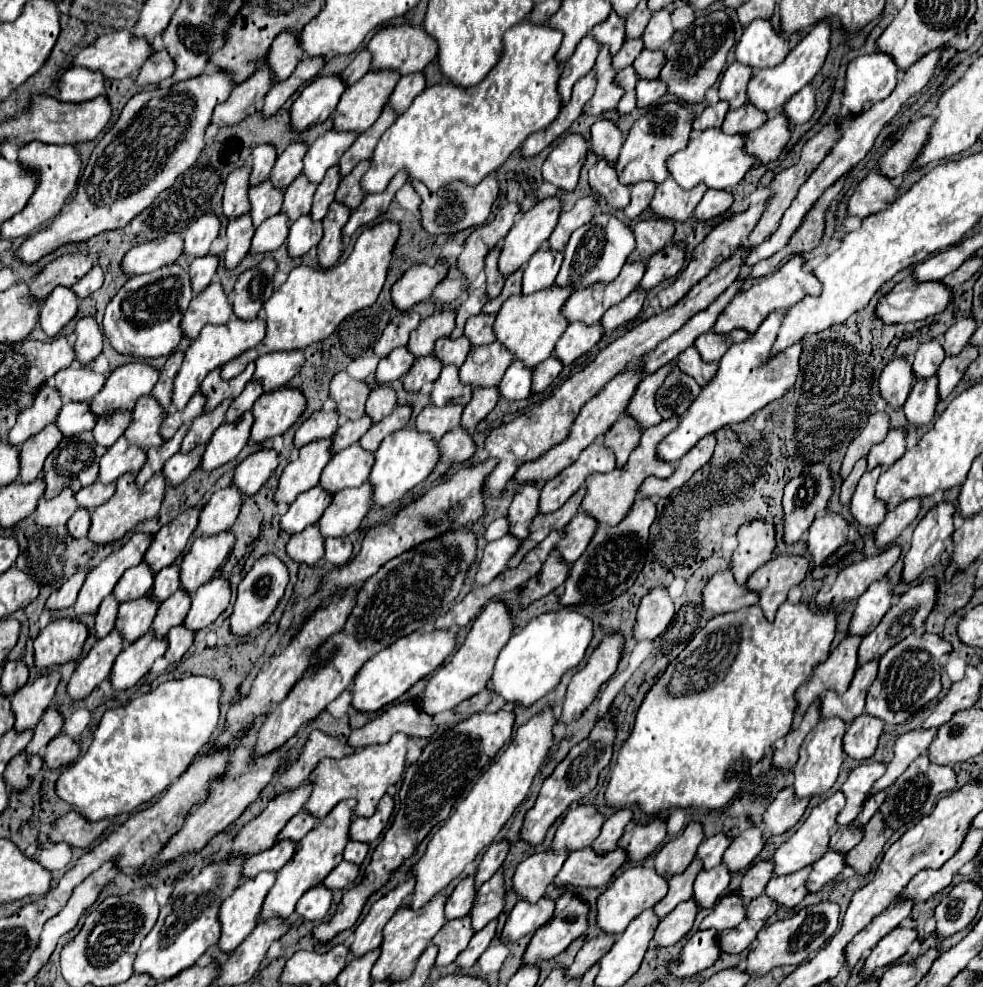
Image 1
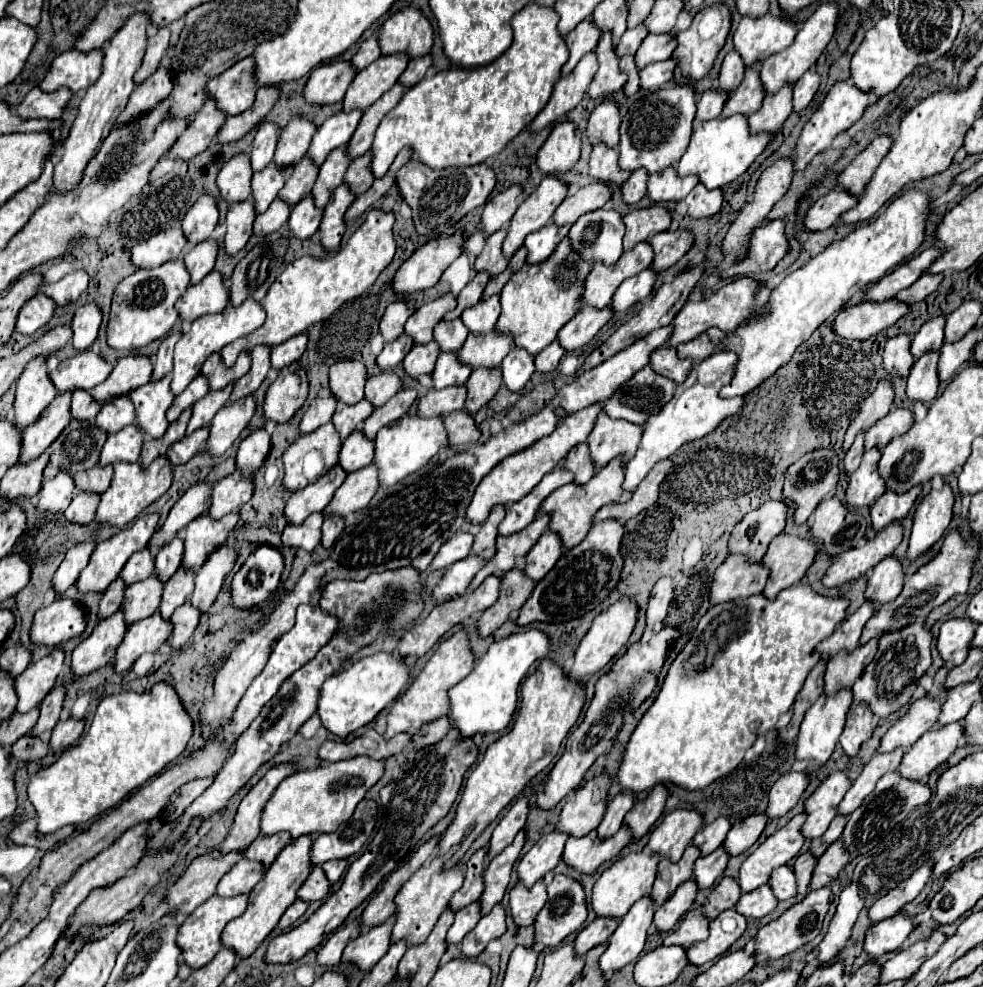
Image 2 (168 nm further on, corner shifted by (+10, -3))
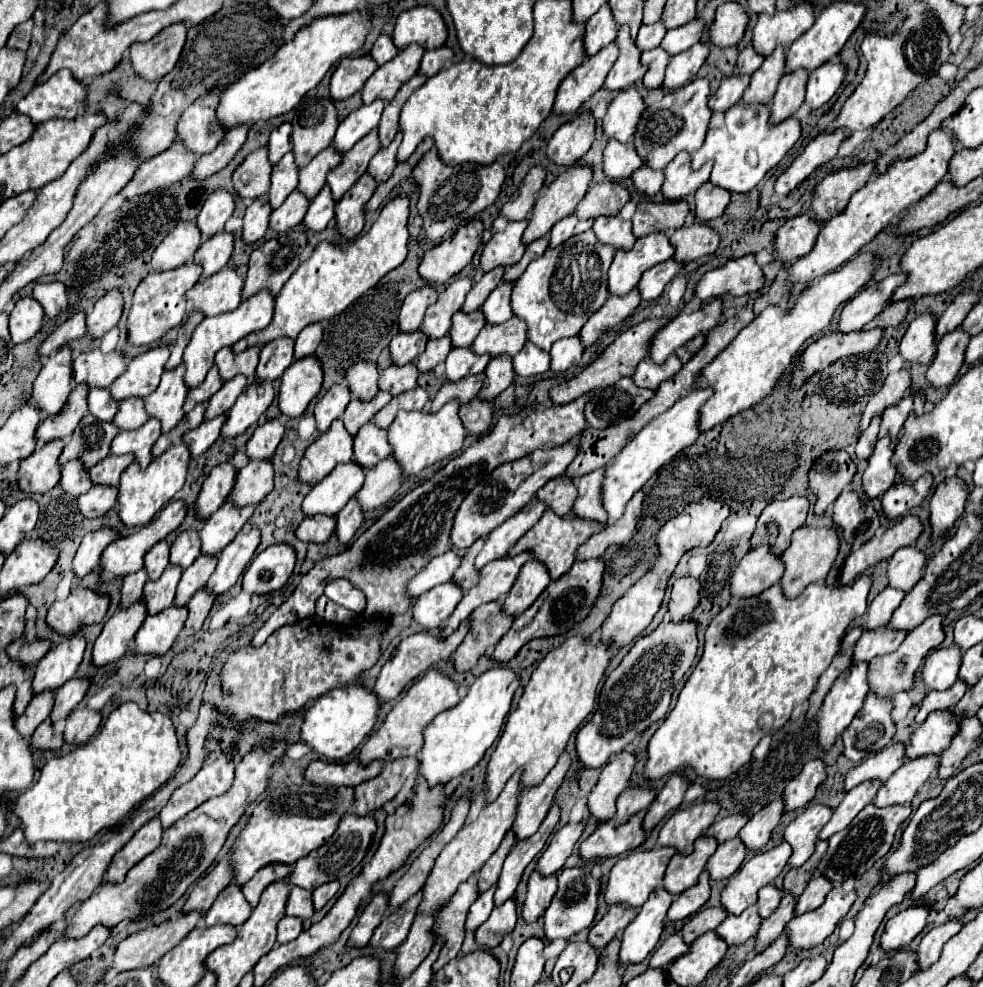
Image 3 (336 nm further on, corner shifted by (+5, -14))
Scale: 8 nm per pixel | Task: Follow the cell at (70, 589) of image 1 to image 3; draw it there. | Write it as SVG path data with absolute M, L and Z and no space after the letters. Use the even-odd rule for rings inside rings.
M103 527L101 531L95 531L95 533L87 533L83 537L83 543L79 545L79 551L77 551L73 565L71 565L77 581L81 581L85 575L89 575L99 565L99 557L103 553L103 549L109 543L113 543L117 537L119 535L107 527Z

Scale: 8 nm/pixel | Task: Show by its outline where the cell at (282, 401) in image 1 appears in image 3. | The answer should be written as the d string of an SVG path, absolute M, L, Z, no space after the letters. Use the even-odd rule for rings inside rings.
M307 357L291 363L281 377L279 387L279 411L289 419L303 415L311 399L317 397L323 381L321 363L315 357Z

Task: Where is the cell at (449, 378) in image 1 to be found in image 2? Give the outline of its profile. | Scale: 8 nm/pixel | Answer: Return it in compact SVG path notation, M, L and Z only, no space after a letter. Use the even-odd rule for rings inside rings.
M440 352L434 376L434 388L446 388L450 384L464 384L472 372L470 364L458 360L458 352Z

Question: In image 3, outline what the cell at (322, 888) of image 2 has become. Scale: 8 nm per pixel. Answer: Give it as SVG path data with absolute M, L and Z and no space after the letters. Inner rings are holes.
M291 887L289 899L287 899L287 915L309 919L315 913L311 895L313 895L313 891L303 891L301 887Z

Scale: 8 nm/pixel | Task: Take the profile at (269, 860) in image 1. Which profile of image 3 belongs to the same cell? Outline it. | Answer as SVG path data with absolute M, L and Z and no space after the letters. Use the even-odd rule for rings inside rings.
M231 883L219 893L215 903L211 905L211 911L207 911L205 923L231 923L235 927L241 927L249 919L251 911L253 907L247 903L247 899L243 899L241 887L235 887L235 883Z

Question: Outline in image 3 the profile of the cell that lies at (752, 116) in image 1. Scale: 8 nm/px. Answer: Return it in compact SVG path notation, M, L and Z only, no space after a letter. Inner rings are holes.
M777 47L769 57L765 57L763 65L751 75L751 83L743 93L743 103L767 105L775 95L779 79L783 77L783 67L785 67L785 49Z

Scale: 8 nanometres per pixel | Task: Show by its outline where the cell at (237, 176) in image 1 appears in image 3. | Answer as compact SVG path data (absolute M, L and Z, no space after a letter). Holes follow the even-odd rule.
M263 147L253 151L233 173L235 193L245 201L253 201L259 195L265 195L269 191L271 169L273 167L267 161L267 149Z

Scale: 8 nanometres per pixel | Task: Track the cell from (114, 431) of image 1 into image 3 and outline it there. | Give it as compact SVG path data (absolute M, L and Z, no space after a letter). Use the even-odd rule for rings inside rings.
M125 399L119 403L119 411L113 421L121 431L129 431L129 429L139 429L147 419L149 417L145 415L143 399Z

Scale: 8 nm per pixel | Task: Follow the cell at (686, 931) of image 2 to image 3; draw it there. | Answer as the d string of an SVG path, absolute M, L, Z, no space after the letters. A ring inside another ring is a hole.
M675 933L661 947L655 949L655 953L653 953L651 961L649 961L649 967L667 967L675 959L679 959L685 951L689 951L689 947L691 945L683 941L681 933Z

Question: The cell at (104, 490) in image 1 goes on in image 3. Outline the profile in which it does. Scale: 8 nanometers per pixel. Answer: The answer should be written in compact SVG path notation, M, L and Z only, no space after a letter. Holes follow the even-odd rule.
M109 455L107 459L103 459L95 467L91 467L91 471L89 471L91 483L103 485L103 487L117 487L123 469L127 469L127 465L131 461L133 461L131 455L121 455L121 457Z

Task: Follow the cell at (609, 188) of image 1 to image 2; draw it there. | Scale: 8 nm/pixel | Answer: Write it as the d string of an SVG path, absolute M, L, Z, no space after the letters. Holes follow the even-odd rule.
M596 144L592 148L592 156L590 156L590 176L596 182L620 186L630 176L630 172L626 172L618 166L618 150L616 148L608 148L606 144Z

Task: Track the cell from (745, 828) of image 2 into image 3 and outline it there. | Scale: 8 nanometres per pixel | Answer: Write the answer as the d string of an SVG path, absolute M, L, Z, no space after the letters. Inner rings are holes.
M777 799L775 803L769 803L757 815L753 815L751 821L739 831L739 837L745 843L745 847L749 851L763 849L767 845L767 841L771 839L771 833L777 827L781 815L783 815L783 801L781 799Z

